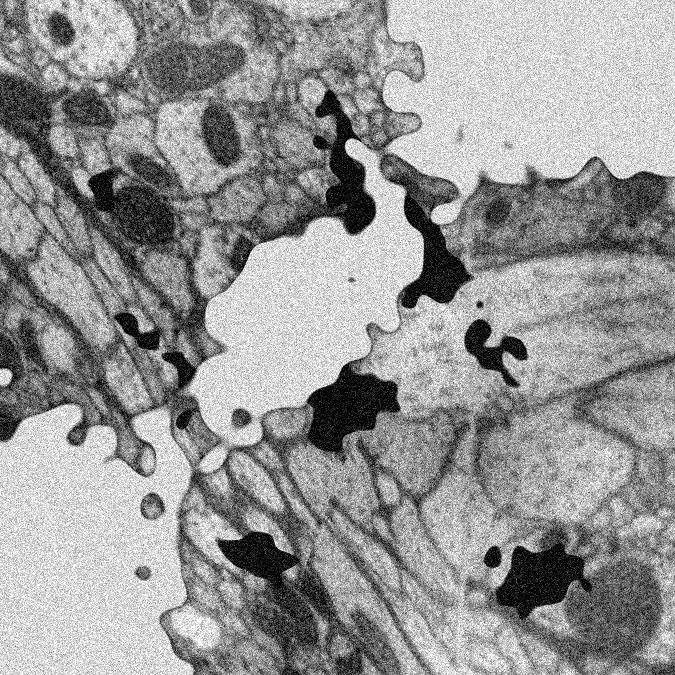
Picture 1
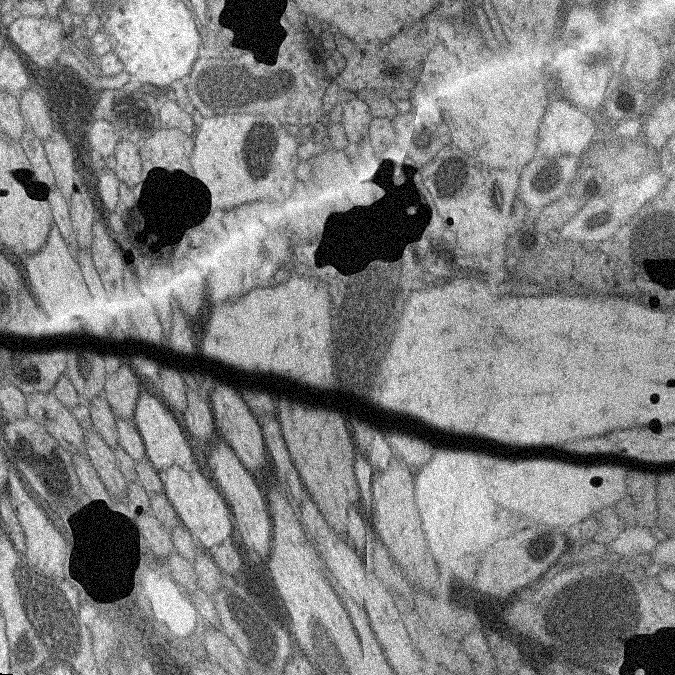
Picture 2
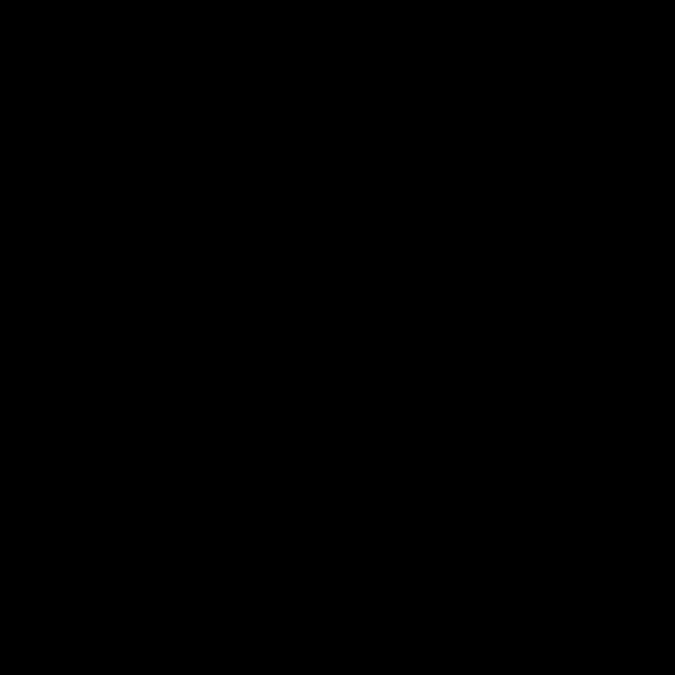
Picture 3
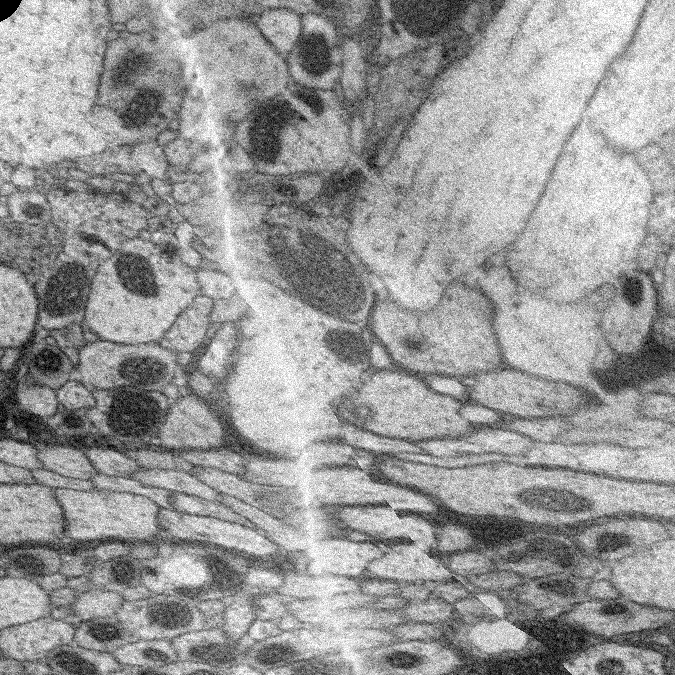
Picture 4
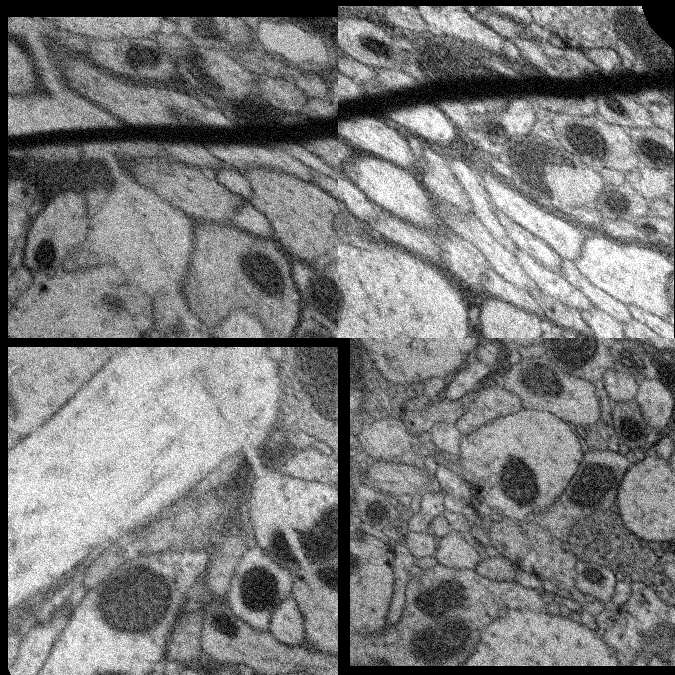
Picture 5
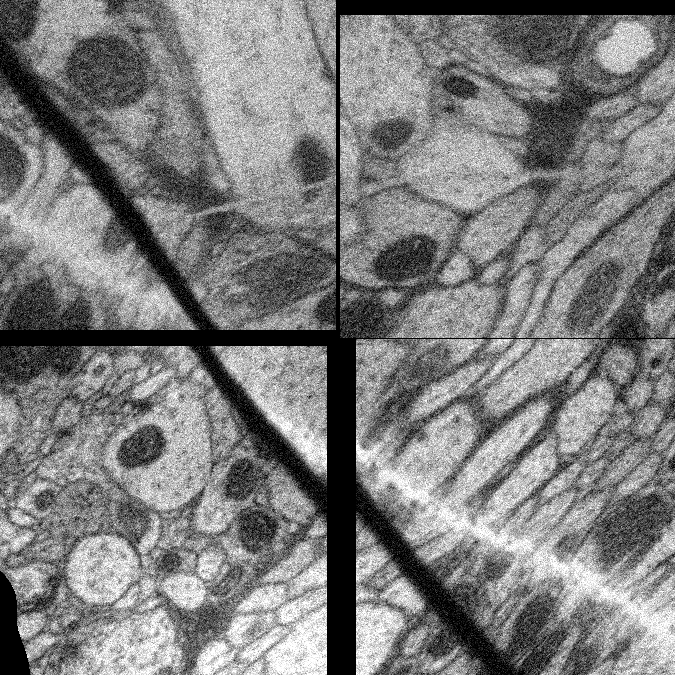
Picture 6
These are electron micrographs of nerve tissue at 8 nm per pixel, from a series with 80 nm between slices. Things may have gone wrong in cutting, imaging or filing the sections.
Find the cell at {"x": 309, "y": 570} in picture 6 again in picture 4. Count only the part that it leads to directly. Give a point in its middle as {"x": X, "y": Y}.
{"x": 178, "y": 481}

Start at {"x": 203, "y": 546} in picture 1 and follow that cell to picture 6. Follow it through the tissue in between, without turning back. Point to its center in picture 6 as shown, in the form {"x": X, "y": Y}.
{"x": 581, "y": 416}

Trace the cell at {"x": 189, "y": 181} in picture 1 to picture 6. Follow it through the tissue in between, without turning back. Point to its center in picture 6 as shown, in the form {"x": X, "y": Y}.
{"x": 161, "y": 452}

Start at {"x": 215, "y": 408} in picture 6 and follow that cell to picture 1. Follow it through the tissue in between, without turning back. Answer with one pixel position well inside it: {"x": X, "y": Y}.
{"x": 237, "y": 205}

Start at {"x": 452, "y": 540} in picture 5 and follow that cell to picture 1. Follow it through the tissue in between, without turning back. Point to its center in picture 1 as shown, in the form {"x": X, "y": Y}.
{"x": 314, "y": 95}

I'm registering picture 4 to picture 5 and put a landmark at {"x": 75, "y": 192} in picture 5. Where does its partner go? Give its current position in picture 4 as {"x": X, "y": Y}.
{"x": 625, "y": 355}

